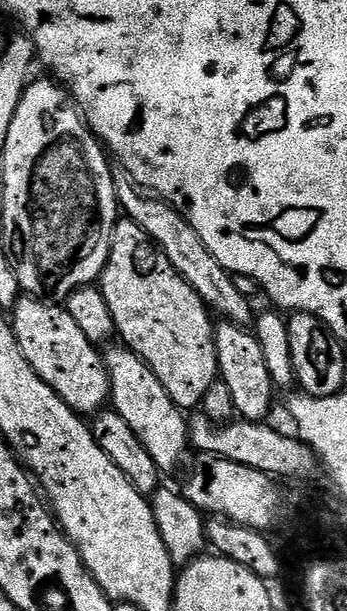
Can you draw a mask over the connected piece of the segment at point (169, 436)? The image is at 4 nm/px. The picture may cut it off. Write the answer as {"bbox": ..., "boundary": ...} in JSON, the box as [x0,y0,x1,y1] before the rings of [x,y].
{"bbox":[104,344,189,473],"boundary":[[[122,344],[110,349],[105,351],[104,361],[110,377],[112,408],[127,420],[132,432],[135,432],[152,460],[156,461],[159,473],[174,471],[189,447],[189,423],[185,413],[168,396],[150,365],[140,356],[136,356],[136,352],[127,350]]]}

